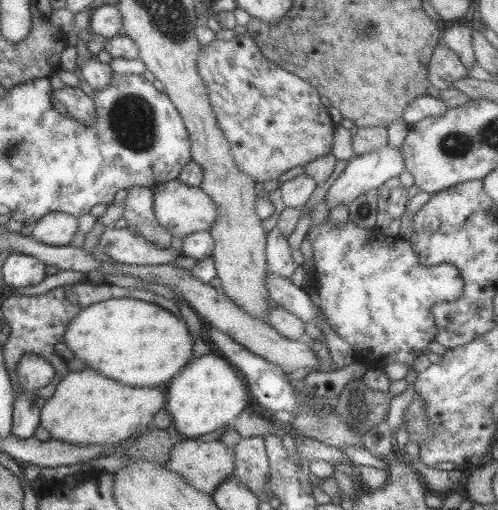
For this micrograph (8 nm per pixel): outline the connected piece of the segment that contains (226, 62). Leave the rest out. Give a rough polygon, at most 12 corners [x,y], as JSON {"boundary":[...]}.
{"boundary":[[249,34],[199,51],[235,162],[258,185],[332,152],[317,89]]}

